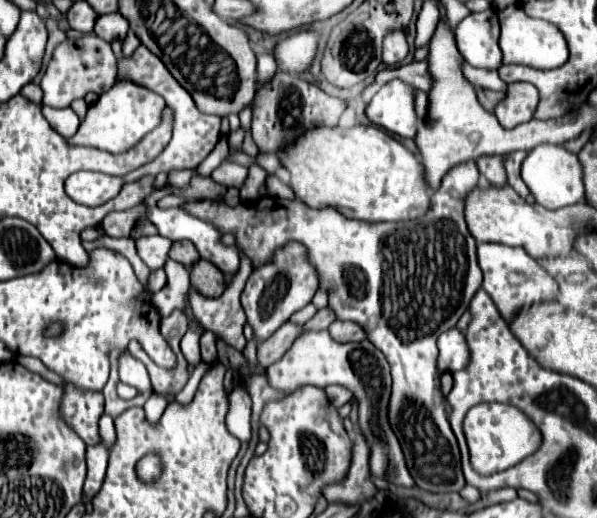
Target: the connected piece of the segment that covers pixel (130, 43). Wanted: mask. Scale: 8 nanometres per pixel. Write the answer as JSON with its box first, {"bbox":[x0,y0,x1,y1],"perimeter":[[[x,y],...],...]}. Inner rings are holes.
{"bbox":[122,31,140,57],"perimeter":[[[130,31],[128,37],[122,41],[122,55],[124,55],[124,57],[132,57],[132,53],[138,49],[138,45],[140,45],[138,37]]]}

